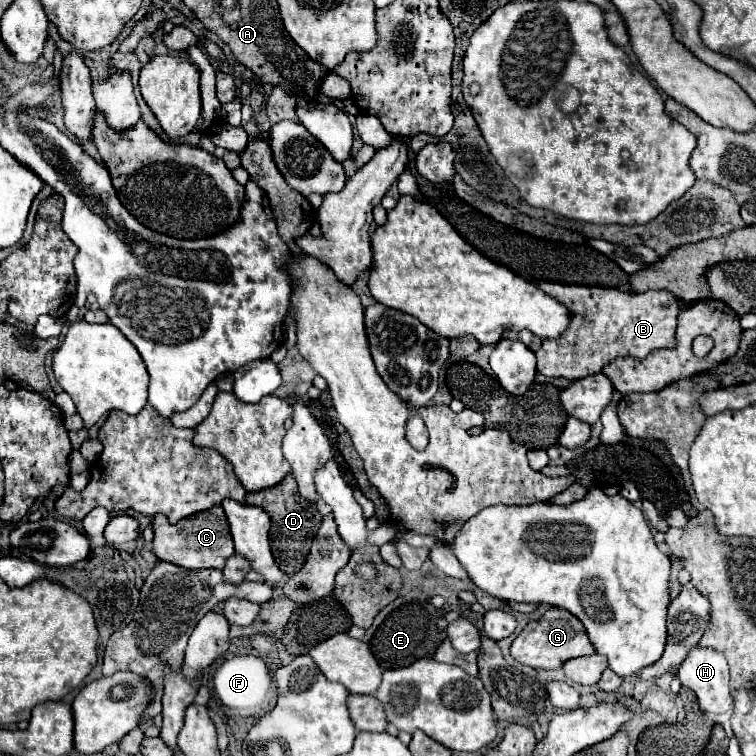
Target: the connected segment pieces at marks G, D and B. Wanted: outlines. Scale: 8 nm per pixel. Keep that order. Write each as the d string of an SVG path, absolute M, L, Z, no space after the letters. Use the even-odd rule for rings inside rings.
M549 608L539 620L529 622L511 644L511 656L531 668L559 668L565 660L593 654L595 648L587 638L583 624L565 608Z
M287 476L287 480L283 480L283 484L277 484L275 488L267 488L263 492L249 492L247 504L263 508L271 516L273 524L271 524L269 538L271 538L273 556L285 574L297 572L307 558L307 552L309 552L309 546L311 546L311 540L313 540L317 528L321 526L321 514L319 514L317 506L311 502L305 502L297 494L297 484L295 484L293 476Z
M539 284L541 290L563 302L571 310L571 330L559 340L539 340L531 332L505 332L503 338L521 340L537 356L537 372L549 378L585 378L603 372L603 368L621 356L645 358L657 348L675 348L677 318L687 310L687 302L681 302L669 290L651 290L647 294L621 292L617 288L603 286L575 286L575 284Z

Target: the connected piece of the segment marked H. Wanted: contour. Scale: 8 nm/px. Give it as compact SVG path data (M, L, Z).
M693 648L679 670L683 686L691 688L699 700L699 708L707 714L725 714L733 708L729 692L729 668L723 654L709 648Z

